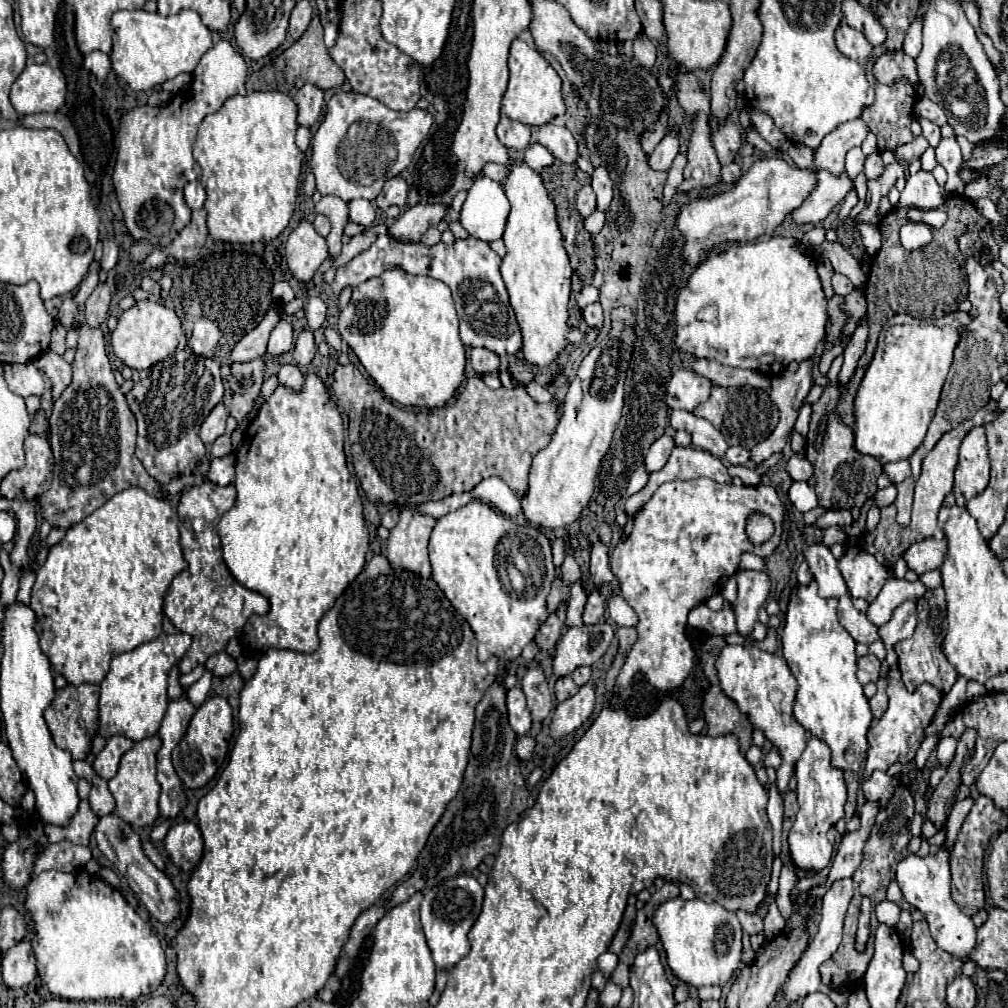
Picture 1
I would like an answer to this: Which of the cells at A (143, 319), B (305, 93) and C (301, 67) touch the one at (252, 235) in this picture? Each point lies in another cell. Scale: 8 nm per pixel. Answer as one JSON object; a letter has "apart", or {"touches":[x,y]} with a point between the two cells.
{"A":"apart","B":{"touches":[296,109]},"C":{"touches":[284,92]}}

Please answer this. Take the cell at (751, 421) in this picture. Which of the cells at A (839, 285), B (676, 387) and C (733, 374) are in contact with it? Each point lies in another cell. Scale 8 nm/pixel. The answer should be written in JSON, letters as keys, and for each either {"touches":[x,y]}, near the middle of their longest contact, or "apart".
{"A":"apart","B":{"touches":[704,401]},"C":{"touches":[743,385]}}

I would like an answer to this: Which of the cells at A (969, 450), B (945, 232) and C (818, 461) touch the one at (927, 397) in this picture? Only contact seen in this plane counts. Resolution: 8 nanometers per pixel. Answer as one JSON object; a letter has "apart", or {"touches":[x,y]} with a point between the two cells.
{"A":"apart","B":{"touches":[902,313]},"C":{"touches":[863,452]}}

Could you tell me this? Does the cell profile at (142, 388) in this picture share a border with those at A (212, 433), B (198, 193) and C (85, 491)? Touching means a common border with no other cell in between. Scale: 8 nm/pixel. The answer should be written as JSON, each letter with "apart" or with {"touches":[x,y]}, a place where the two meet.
{"A":{"touches":[204,420]},"B":"apart","C":{"touches":[135,444]}}

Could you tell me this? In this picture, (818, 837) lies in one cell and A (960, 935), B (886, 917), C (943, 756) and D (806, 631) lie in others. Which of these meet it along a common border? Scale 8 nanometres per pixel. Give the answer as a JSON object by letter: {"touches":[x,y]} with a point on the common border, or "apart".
{"A":"apart","B":"apart","C":"apart","D":{"touches":[836,768]}}

